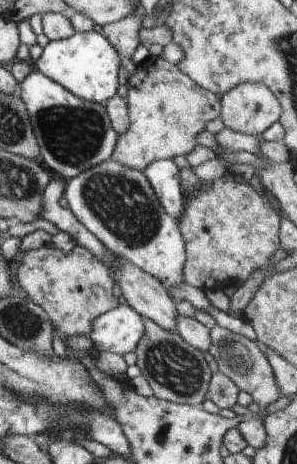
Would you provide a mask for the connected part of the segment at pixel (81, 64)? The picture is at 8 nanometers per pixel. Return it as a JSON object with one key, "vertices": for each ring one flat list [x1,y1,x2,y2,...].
{"vertices":[[92,30,86,33,75,32,62,41,49,40,39,59,32,63,32,67,43,73,44,77,49,77,50,81,61,85,77,99,104,105,116,94,119,86,119,63,119,53,111,47,111,43,101,32]]}

